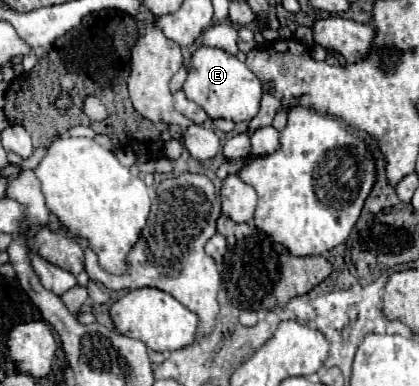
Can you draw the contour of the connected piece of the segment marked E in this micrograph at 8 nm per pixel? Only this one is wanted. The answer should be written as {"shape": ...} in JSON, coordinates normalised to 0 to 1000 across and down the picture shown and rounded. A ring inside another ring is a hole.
{"shape":[[[473,122],[458,142],[458,158],[449,168],[449,205],[439,215],[439,241],[463,267],[473,267],[501,308],[549,308],[558,319],[568,313],[597,313],[616,282],[625,256],[625,220],[616,199],[558,142],[530,137],[530,127],[501,127],[501,122]]]}

